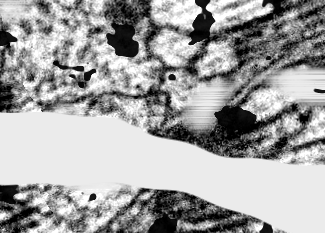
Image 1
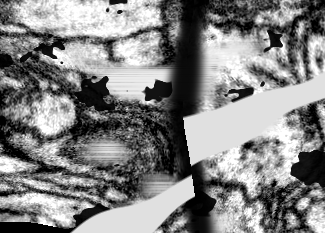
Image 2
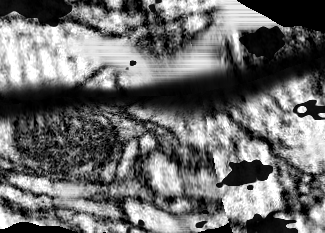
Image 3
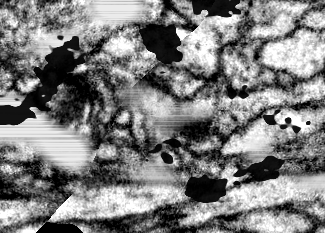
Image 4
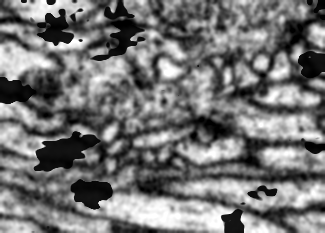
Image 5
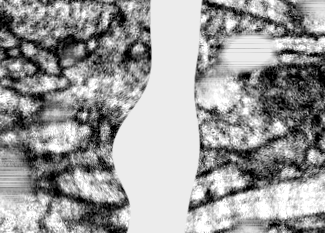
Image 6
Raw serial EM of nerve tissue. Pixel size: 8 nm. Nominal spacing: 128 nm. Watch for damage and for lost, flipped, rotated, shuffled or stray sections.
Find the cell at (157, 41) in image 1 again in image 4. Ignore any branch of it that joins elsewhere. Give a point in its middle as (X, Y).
(304, 55)

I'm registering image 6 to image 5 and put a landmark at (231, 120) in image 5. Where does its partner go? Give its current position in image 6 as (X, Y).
(62, 104)

